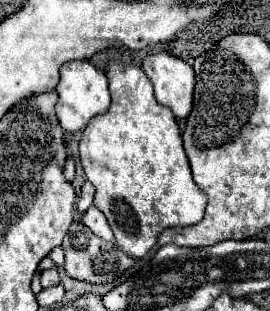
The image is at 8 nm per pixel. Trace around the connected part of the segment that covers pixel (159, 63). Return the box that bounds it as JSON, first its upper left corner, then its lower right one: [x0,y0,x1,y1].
[143,52,195,118]

